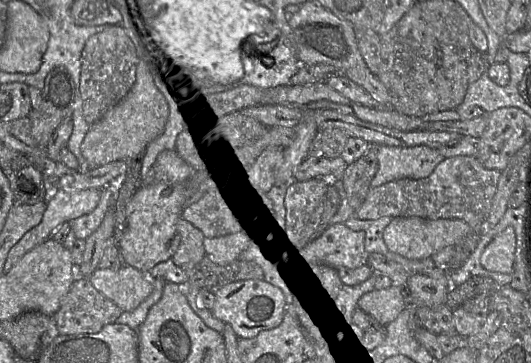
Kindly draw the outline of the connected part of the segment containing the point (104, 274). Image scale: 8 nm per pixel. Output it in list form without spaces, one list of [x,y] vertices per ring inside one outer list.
[[[126,264],[118,269],[97,268],[87,278],[100,293],[117,304],[122,311],[134,310],[153,290],[148,273]]]

